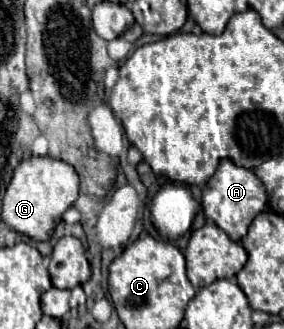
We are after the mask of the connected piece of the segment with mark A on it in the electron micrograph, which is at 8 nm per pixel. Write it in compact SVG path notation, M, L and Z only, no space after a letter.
M222 159L216 173L202 187L202 209L206 219L222 227L222 231L226 231L226 235L230 235L230 239L234 241L240 241L246 235L248 225L258 213L266 209L266 205L268 205L268 197L262 181L254 175L252 169L236 167L230 159Z

